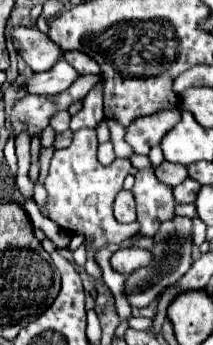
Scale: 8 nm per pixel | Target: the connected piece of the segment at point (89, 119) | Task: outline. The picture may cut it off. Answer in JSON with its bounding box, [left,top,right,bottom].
[70,76,104,132]

